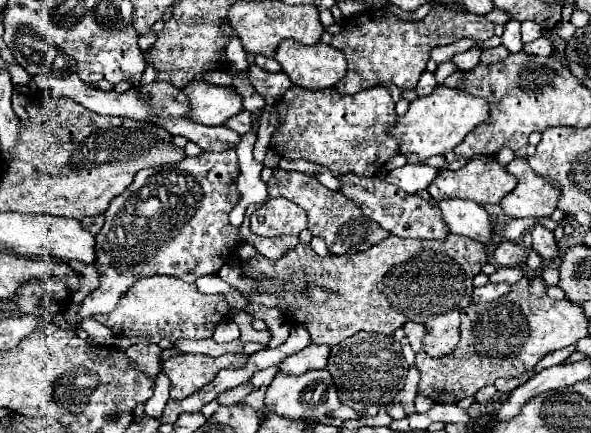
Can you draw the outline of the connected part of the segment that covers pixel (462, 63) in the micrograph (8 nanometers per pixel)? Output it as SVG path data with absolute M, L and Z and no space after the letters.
M472 47L472 49L464 51L464 53L454 55L450 61L452 61L452 63L456 63L456 67L458 67L458 69L468 71L468 69L472 69L472 67L476 67L476 65L478 65L478 61L480 61L480 53L482 53L482 49L480 49L480 47Z

